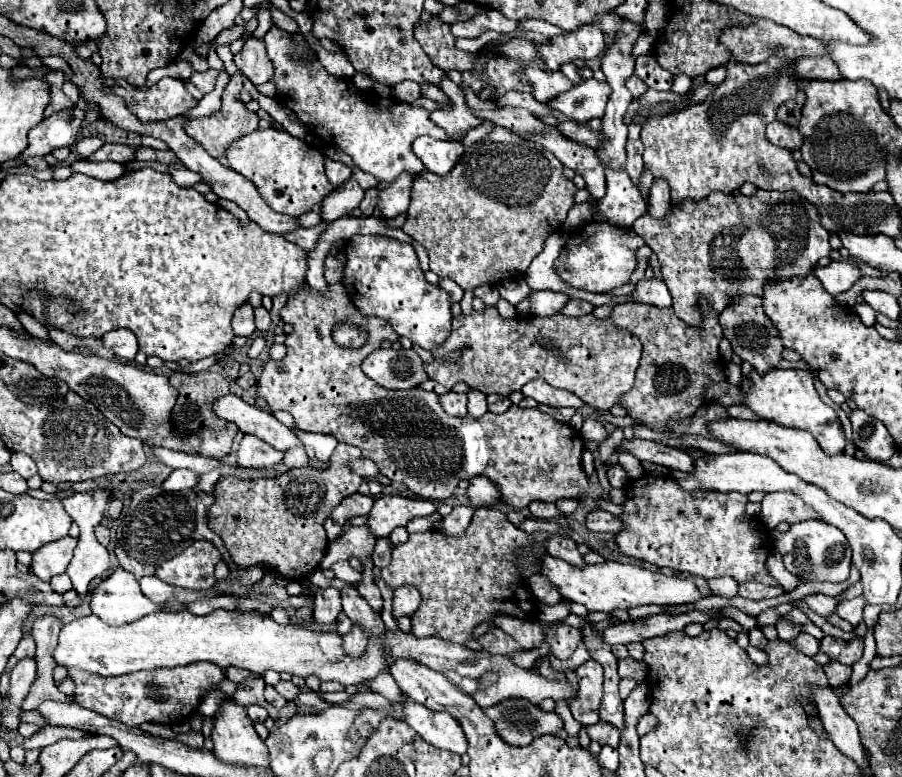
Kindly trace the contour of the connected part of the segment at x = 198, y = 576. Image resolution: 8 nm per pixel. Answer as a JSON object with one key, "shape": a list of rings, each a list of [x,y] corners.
{"shape":[[[195,541],[181,555],[161,563],[155,575],[171,585],[189,589],[211,589],[215,585],[213,569],[221,561],[219,551],[209,541]]]}

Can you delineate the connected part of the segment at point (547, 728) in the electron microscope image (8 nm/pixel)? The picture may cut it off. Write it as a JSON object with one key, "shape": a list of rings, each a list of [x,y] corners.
{"shape":[[[505,699],[483,713],[495,723],[499,737],[513,747],[525,747],[535,737],[555,735],[563,729],[563,719],[555,711],[543,711],[527,699]]]}

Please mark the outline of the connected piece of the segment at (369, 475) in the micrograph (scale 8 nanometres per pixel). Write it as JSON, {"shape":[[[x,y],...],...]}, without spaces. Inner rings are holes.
{"shape":[[[361,457],[361,459],[357,459],[357,461],[349,463],[349,465],[353,465],[353,471],[357,471],[363,479],[373,479],[373,477],[377,477],[377,475],[379,475],[377,465],[375,465],[373,461],[365,459],[365,457]]]}

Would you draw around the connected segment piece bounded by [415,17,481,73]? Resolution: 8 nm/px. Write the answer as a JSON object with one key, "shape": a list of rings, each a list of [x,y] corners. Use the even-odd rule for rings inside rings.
{"shape":[[[433,17],[429,23],[415,25],[415,39],[439,69],[477,69],[477,73],[481,73],[481,63],[473,61],[471,53],[459,51],[455,47],[455,37],[451,35],[449,25],[439,21],[439,17]]]}

